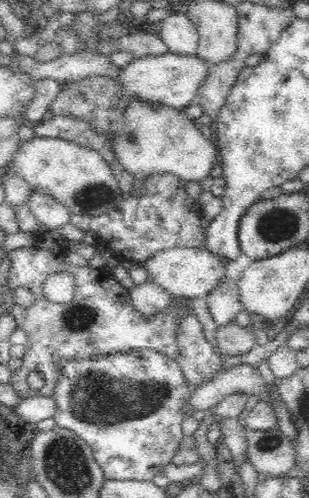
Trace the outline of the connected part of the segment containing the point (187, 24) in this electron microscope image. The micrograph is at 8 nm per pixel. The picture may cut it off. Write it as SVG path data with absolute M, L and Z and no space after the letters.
M180 7L168 15L162 22L161 40L172 54L184 57L196 55L199 35L194 22Z

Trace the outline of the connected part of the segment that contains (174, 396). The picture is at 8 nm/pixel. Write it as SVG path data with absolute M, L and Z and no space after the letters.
M140 349L140 350L128 350L128 352L116 352L116 354L108 354L108 356L96 356L96 358L62 358L58 362L56 368L58 375L58 382L56 382L56 388L52 392L52 399L58 403L58 410L54 414L55 426L62 427L63 429L72 430L72 432L80 435L92 449L94 453L94 459L98 465L102 468L104 476L107 480L138 480L142 482L153 481L153 479L163 472L164 468L171 463L172 457L177 454L177 450L180 441L184 437L182 434L182 421L185 416L185 402L190 396L192 389L189 386L189 382L184 377L184 373L180 368L180 365L173 358L160 354L155 350Z

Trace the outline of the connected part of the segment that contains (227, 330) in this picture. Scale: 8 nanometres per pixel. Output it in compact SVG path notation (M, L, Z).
M235 322L217 328L215 337L216 344L224 356L244 356L257 345L254 333L238 326Z

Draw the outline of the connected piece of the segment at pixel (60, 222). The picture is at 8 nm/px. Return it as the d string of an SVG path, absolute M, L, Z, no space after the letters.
M32 191L27 206L34 214L34 217L38 219L38 222L46 225L49 230L62 228L64 224L70 222L72 215L68 207L64 206L60 201L39 192Z

